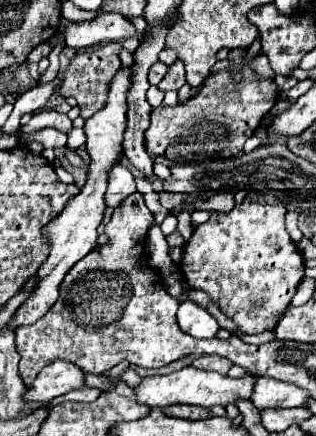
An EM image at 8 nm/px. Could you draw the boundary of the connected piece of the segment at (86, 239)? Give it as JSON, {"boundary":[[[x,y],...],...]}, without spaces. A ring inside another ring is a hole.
{"boundary":[[[121,67],[115,73],[113,81],[109,83],[105,107],[99,109],[97,113],[93,113],[85,121],[85,127],[83,127],[85,137],[87,137],[85,149],[91,157],[89,169],[87,169],[87,181],[85,181],[83,189],[69,201],[69,205],[65,205],[65,209],[59,213],[57,221],[51,221],[49,225],[45,225],[45,237],[51,243],[51,253],[49,253],[45,265],[41,265],[41,269],[37,271],[37,273],[41,273],[41,289],[37,289],[37,293],[33,297],[29,297],[29,301],[25,301],[25,305],[21,307],[21,313],[17,313],[19,327],[39,321],[49,311],[49,305],[53,305],[53,301],[57,301],[57,297],[59,297],[59,285],[61,285],[65,273],[79,259],[83,259],[89,251],[93,251],[97,247],[97,227],[101,225],[103,213],[107,209],[105,189],[107,189],[109,171],[123,157],[123,133],[127,129],[127,119],[125,119],[125,115],[127,115],[127,91],[131,89],[131,83],[133,83],[131,67]]]}

